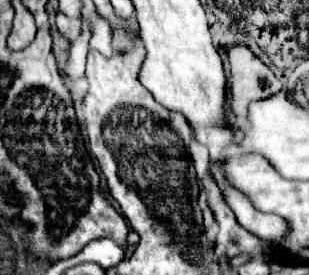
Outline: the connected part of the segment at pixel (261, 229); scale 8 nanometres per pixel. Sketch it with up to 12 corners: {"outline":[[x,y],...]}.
{"outline":[[216,181],[236,219],[262,239],[278,241],[288,229],[284,219],[254,209],[242,193]]}

